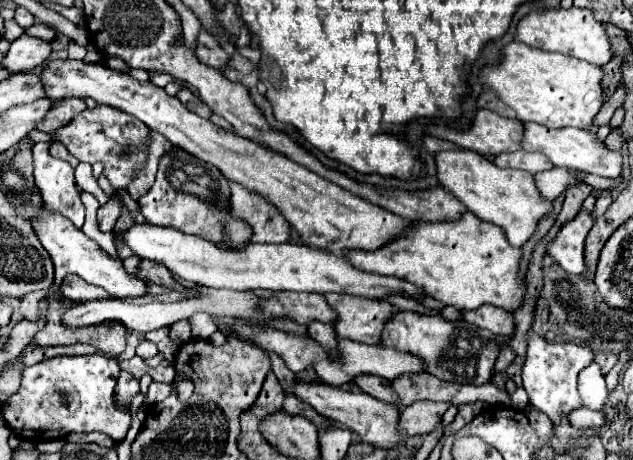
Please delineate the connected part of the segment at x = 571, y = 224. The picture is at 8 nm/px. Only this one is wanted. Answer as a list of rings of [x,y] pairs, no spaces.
[[[580,208],[580,212],[562,224],[556,238],[548,242],[546,254],[568,274],[584,272],[584,240],[594,224],[594,218]]]

